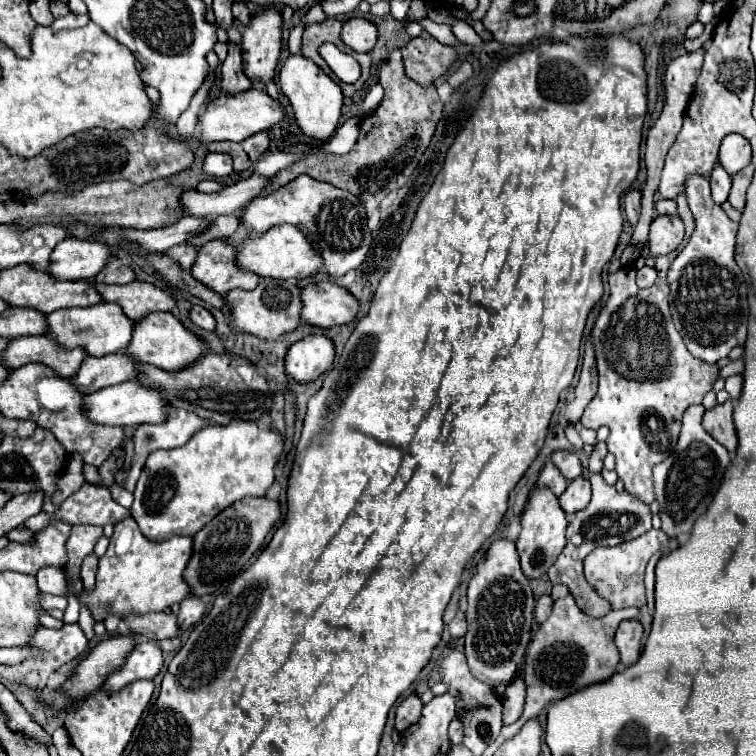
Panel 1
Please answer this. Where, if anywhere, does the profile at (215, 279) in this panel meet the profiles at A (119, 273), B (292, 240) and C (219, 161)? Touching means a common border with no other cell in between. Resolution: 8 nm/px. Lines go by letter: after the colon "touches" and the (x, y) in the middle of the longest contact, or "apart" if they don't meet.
A: apart
B: touches (244, 268)
C: apart

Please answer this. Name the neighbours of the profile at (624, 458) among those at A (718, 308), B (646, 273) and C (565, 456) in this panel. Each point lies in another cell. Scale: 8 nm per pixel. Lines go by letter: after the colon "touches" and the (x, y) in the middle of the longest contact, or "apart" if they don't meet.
A: touches (680, 333)
B: touches (641, 287)
C: apart

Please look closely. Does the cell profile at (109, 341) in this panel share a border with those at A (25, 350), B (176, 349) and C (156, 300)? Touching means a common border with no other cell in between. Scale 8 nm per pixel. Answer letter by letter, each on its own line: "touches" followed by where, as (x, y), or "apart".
A: touches (65, 347)
B: touches (131, 337)
C: touches (120, 308)

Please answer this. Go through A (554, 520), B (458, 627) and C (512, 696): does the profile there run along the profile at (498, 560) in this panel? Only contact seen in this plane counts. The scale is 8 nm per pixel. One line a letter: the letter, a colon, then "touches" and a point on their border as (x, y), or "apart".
A: touches (520, 562)
B: touches (466, 623)
C: touches (513, 679)

